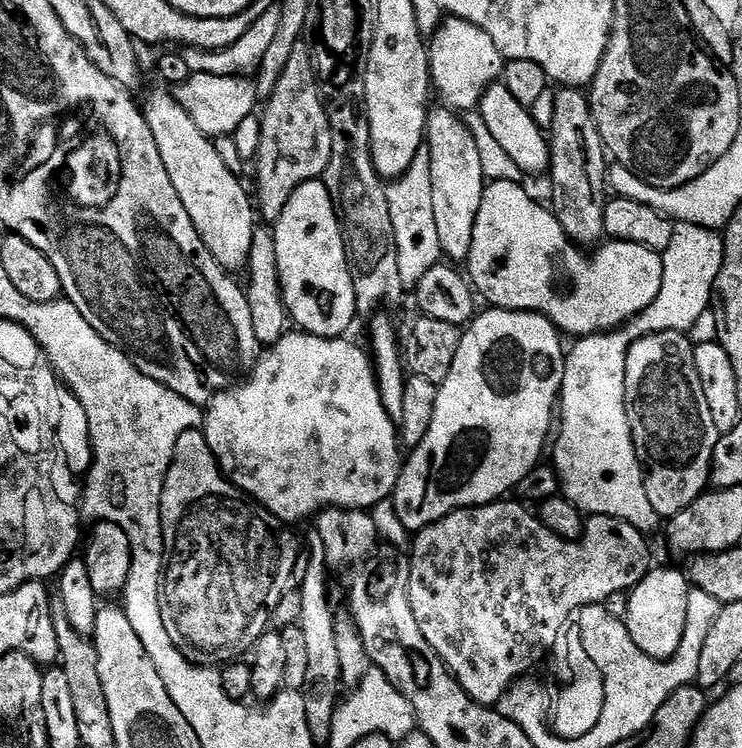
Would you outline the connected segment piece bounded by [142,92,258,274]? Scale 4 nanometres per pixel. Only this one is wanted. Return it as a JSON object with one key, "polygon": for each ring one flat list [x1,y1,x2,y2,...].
{"polygon":[[152,92,142,104,158,154,170,174,174,190,178,190,178,198,182,198,182,206,186,206,186,214,190,214,190,222,194,222,210,254,214,254,216,261,229,273,239,273,239,268,241,271,248,267,248,255,258,227,253,197,249,189,247,192,240,185,241,177,222,162,215,143,194,124,179,99,172,96,168,92]]}

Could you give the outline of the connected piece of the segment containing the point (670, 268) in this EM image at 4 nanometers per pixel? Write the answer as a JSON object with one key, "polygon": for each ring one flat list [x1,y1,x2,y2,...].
{"polygon":[[677,223,672,230,672,241,668,249,662,253,664,273,662,274,662,290,658,290,658,298,646,306,646,310,638,313,633,320,610,332,598,332,594,336,582,336,571,345,566,356,566,375,560,388,559,403,564,408,564,421,559,421,560,437,556,440,556,460,554,467,560,475,560,487,563,495,573,500,580,511,592,516,613,516,625,520,643,529,644,524,661,523,661,516,650,506,650,498,646,498,644,485,644,469,636,454,632,441,632,427,628,421,628,403,626,402,626,358,630,346,652,332,671,332,673,330,689,330,696,344,715,344,718,340,720,321,717,313,704,312,708,303,713,303,714,289,718,270,724,261,723,239,713,229,703,228,697,224]]}

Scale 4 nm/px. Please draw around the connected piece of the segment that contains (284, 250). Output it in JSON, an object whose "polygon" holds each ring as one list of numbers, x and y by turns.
{"polygon":[[311,180,298,190,286,202,286,210,274,222,276,249,278,250,278,274,280,275,280,293,284,295,284,305,288,307,291,323,297,329,312,336,321,336,331,340,343,337,344,332,358,316,352,270,348,255,344,249,344,239,340,229,340,217,328,193,328,187,320,180]]}

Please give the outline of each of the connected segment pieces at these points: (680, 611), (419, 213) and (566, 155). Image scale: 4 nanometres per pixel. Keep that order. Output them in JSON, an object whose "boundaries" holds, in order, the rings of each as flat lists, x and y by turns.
{"boundaries":[[[653,567,627,593,628,613,623,613,622,619,642,654,655,660,671,660,680,649,686,630,689,591,690,580,685,573,683,576,676,568]],[[421,150,410,170,387,185,390,222,394,222,396,249,398,250,398,274,405,286,415,286,435,264,441,263,438,226,434,226,434,182,432,181,432,157]],[[567,86,555,93,552,106,552,123,550,125,550,143,552,145,552,163,550,165,550,177,552,176,552,204,551,211,556,221,562,226,562,230,572,239,577,246,596,246,605,239,604,223,606,222,606,206,609,197,606,192,606,181,609,179,609,161,604,161,606,149,604,139,600,136,598,126,594,122,592,102,587,91]]]}

